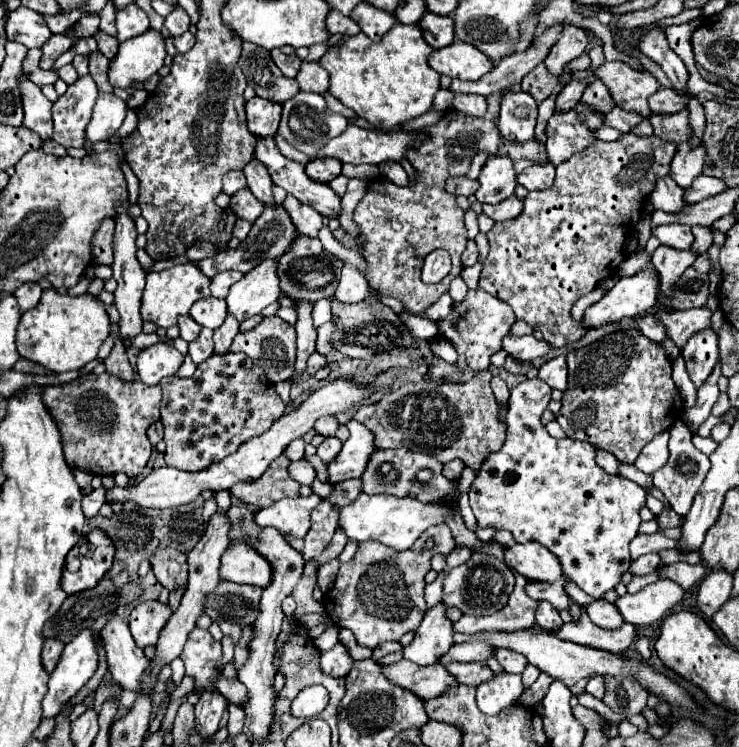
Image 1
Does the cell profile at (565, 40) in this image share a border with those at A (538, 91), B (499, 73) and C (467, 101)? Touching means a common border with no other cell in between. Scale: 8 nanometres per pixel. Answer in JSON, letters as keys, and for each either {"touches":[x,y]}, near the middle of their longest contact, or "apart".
{"A":{"touches":[548,70]},"B":{"touches":[553,44]},"C":"apart"}

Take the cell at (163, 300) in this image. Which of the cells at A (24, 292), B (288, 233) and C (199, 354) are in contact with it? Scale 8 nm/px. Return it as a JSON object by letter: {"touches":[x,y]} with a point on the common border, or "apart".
{"A":"apart","B":{"touches":[201,269]},"C":"apart"}

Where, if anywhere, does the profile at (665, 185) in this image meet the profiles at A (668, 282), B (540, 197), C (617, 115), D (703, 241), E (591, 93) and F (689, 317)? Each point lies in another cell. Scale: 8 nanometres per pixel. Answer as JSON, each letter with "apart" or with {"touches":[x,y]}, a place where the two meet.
{"A":"apart","B":{"touches":[655,185]},"C":"apart","D":"apart","E":"apart","F":"apart"}

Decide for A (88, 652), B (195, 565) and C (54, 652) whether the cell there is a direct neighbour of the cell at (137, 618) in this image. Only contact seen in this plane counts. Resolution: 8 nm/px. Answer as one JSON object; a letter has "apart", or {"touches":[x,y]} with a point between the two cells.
{"A":"apart","B":{"touches":[163,628]},"C":"apart"}

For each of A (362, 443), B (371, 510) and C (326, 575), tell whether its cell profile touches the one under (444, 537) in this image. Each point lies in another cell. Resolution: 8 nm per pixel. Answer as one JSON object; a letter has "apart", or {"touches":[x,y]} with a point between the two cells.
{"A":"apart","B":{"touches":[398,549]},"C":{"touches":[334,579]}}

